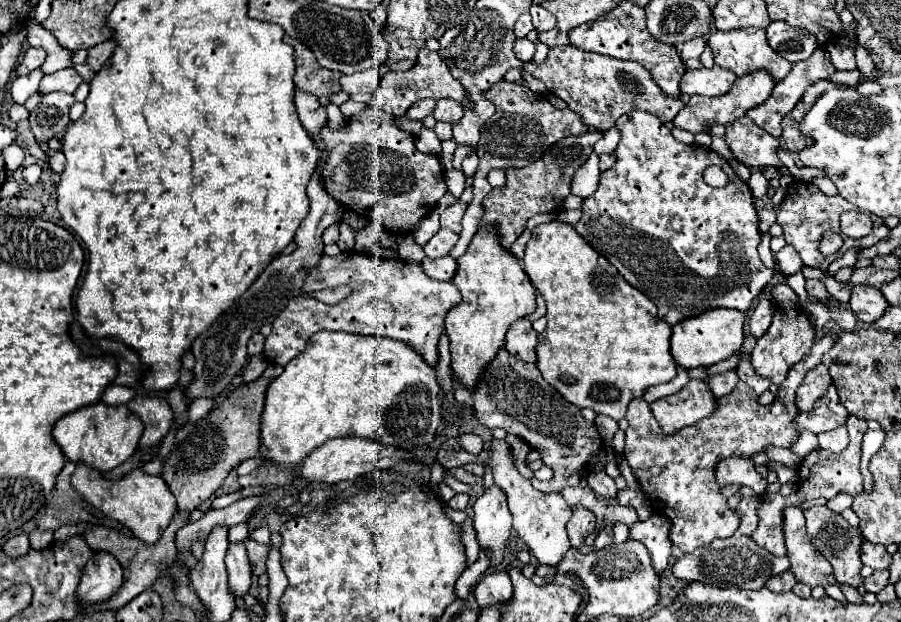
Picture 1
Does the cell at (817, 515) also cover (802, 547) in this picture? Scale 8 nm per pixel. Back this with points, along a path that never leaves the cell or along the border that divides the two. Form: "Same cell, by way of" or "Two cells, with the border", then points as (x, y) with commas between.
Two cells, with the border (803, 511), (806, 532), (811, 538), (814, 548), (832, 565), (836, 580), (840, 584), (847, 584), (857, 588)

